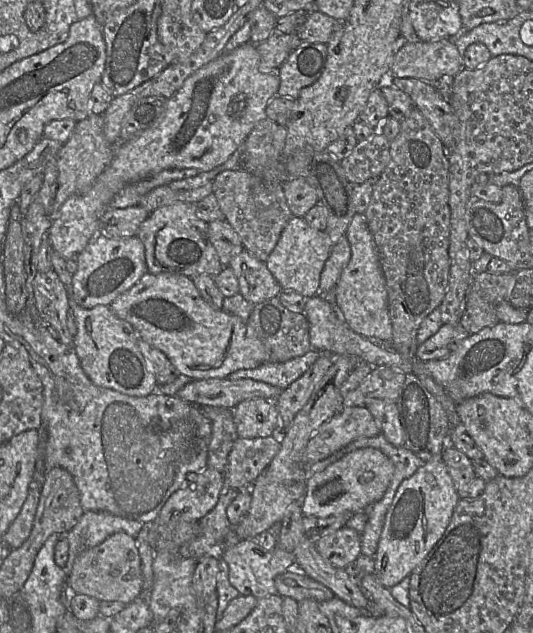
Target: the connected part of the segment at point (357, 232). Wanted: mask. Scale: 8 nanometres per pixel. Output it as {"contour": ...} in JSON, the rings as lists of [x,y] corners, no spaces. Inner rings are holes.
{"contour":[[[355,214],[345,233],[351,247],[351,258],[342,271],[334,288],[334,306],[341,313],[352,330],[365,338],[374,338],[384,343],[391,343],[393,328],[388,311],[388,293],[381,269],[377,247],[363,214]]]}

